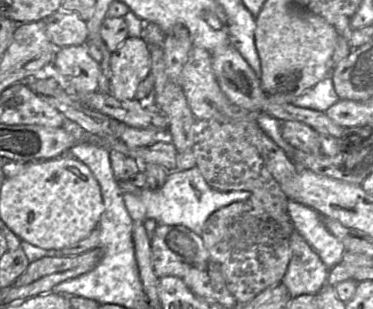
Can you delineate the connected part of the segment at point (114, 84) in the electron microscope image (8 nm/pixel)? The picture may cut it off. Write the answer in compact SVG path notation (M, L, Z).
M128 37L110 56L110 93L120 101L134 100L140 83L151 70L149 46L140 38Z

